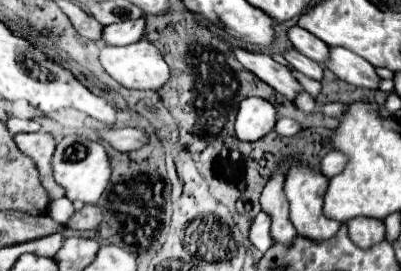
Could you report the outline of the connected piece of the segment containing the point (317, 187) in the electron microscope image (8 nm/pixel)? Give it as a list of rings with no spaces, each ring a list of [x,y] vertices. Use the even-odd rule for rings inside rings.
[[[293,167],[293,171],[287,173],[287,179],[285,179],[285,197],[287,197],[289,207],[291,207],[289,219],[291,219],[297,235],[307,237],[307,239],[317,241],[317,243],[323,243],[323,241],[335,237],[339,227],[341,227],[341,223],[325,217],[321,211],[327,183],[329,183],[327,177],[319,175],[319,171],[311,171],[309,167]]]

